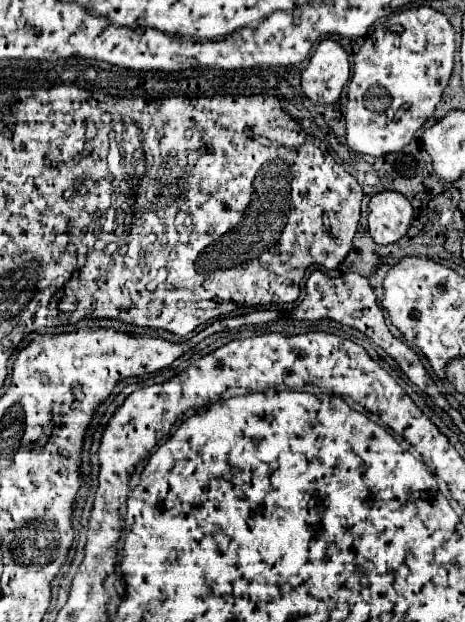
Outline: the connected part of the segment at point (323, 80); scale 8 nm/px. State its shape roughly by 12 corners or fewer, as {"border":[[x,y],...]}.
{"border":[[323,40],[301,74],[313,104],[335,104],[349,60]]}

